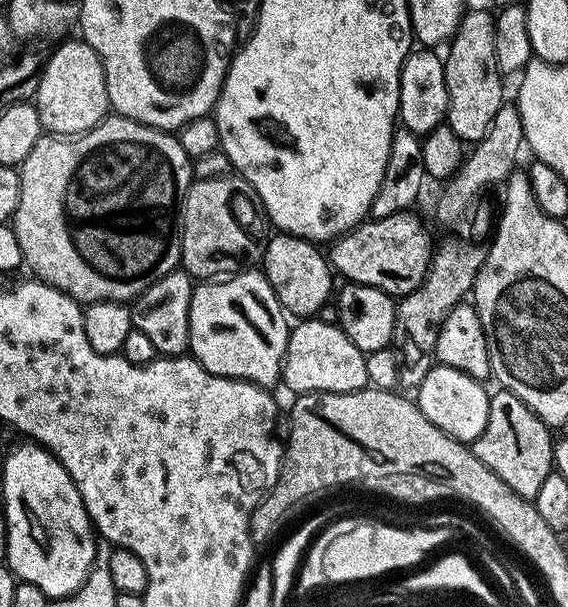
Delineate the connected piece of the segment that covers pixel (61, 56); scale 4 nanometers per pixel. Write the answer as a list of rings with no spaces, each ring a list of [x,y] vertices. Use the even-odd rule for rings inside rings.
[[[79,39],[71,41],[50,56],[35,98],[35,106],[44,130],[55,137],[80,137],[93,131],[108,118],[111,108],[106,71],[102,59],[89,43]]]

